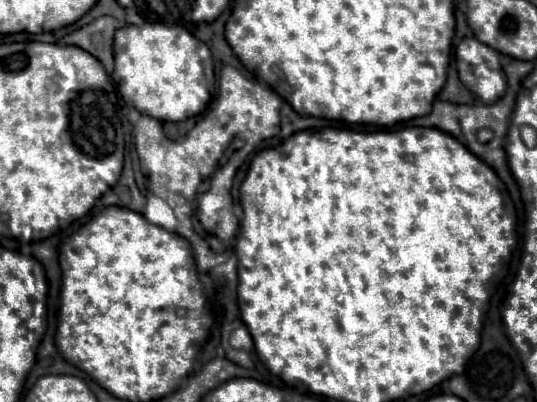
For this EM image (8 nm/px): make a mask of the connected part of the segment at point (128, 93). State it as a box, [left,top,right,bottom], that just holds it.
[114,23,214,121]

